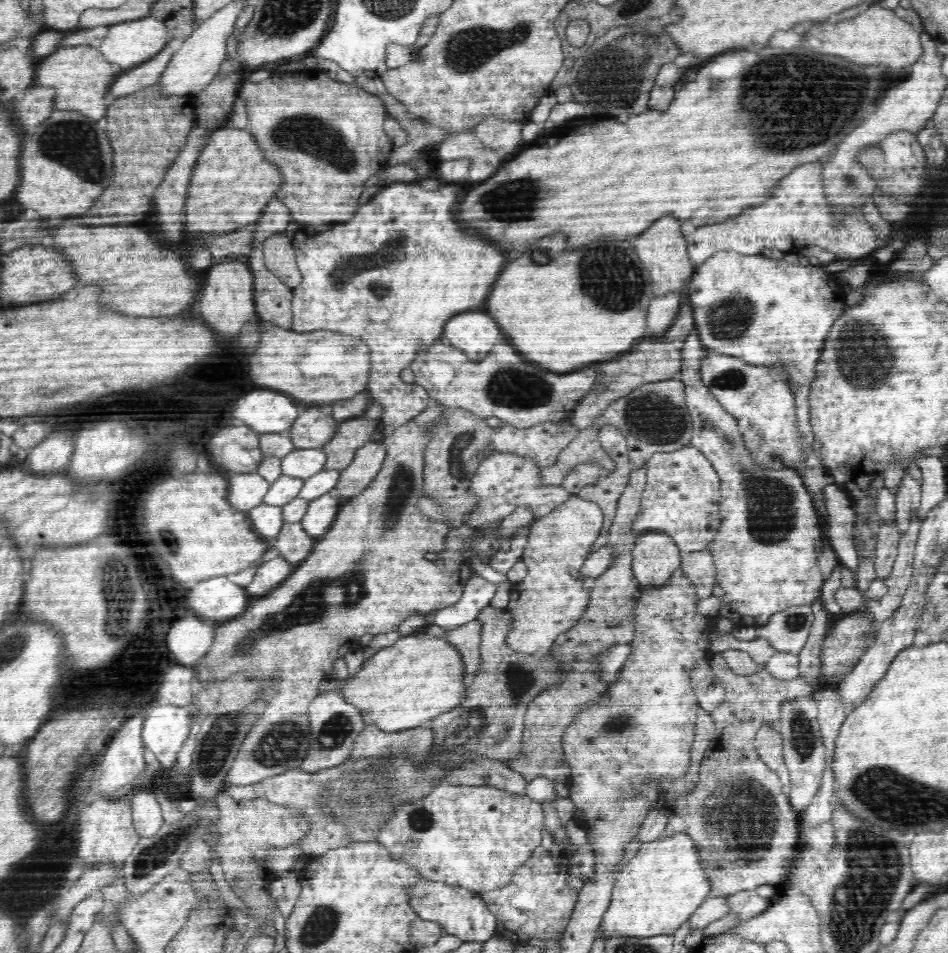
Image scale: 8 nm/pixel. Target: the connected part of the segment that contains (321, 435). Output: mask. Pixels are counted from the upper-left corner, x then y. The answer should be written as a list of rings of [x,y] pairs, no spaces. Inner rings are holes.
[[[308,406],[287,430],[296,449],[322,447],[331,441],[341,422],[322,413],[320,406]]]

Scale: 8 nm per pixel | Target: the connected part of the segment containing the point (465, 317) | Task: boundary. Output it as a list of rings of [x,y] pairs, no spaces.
[[[464,312],[464,314],[458,314],[458,316],[450,318],[446,322],[444,336],[448,338],[448,342],[452,346],[464,350],[471,360],[476,361],[486,358],[486,354],[496,346],[496,342],[504,340],[504,334],[502,334],[498,322],[494,318],[490,318],[486,312]]]

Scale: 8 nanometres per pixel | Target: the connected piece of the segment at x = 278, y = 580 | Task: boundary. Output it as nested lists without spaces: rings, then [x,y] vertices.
[[[277,557],[269,561],[265,561],[258,566],[256,576],[245,589],[248,594],[254,596],[264,596],[282,584],[282,580],[286,580],[294,570],[298,568],[298,564],[288,564],[284,557]]]

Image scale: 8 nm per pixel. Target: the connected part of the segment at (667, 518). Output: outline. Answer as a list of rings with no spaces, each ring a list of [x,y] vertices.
[[[690,444],[680,450],[653,454],[646,465],[646,486],[640,512],[632,522],[633,536],[664,533],[686,553],[706,549],[721,522],[719,474],[707,455]]]

